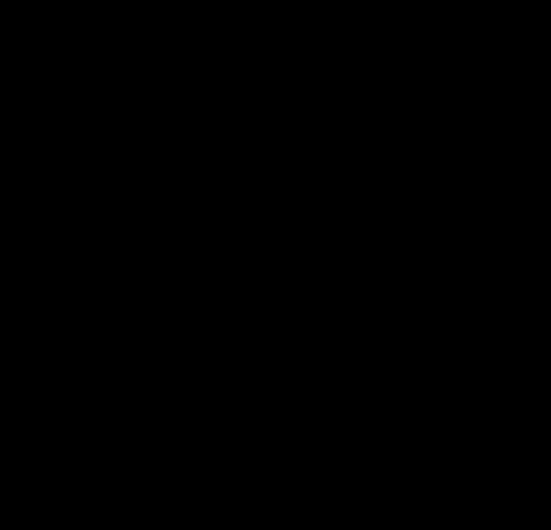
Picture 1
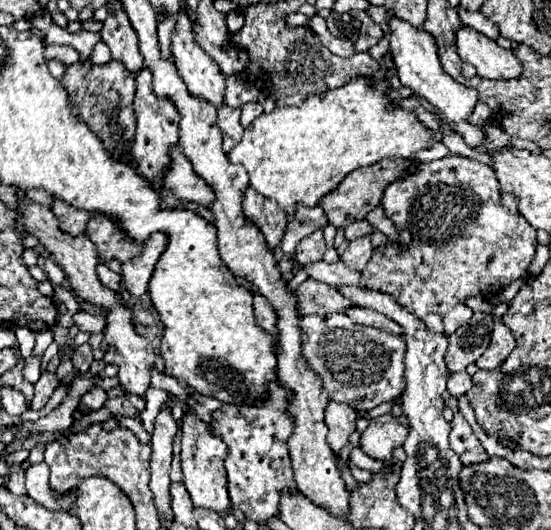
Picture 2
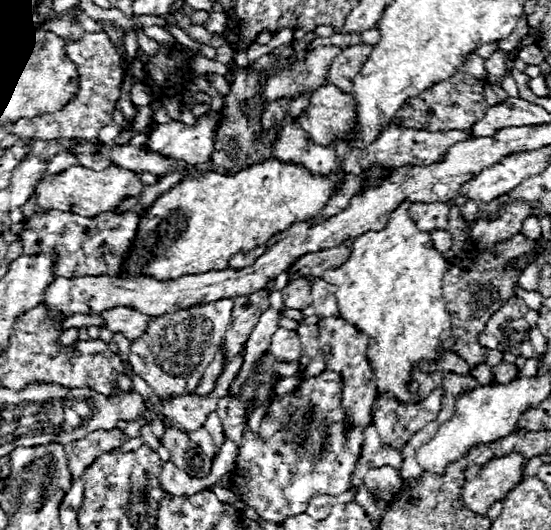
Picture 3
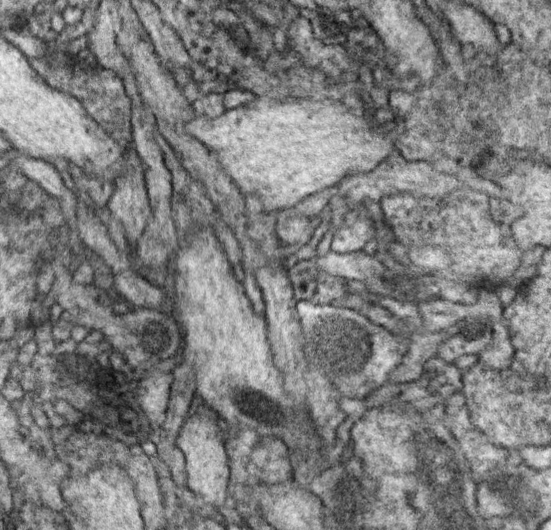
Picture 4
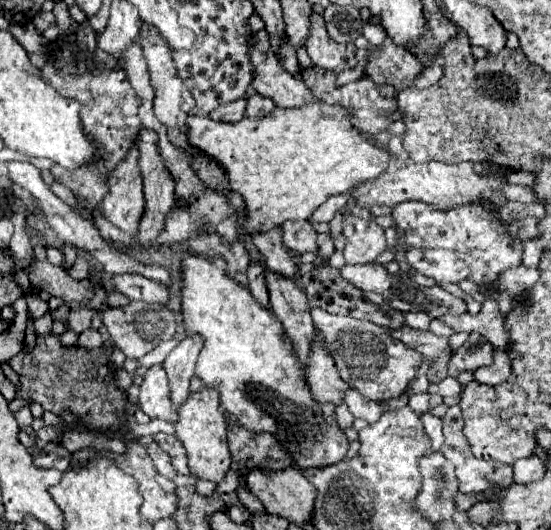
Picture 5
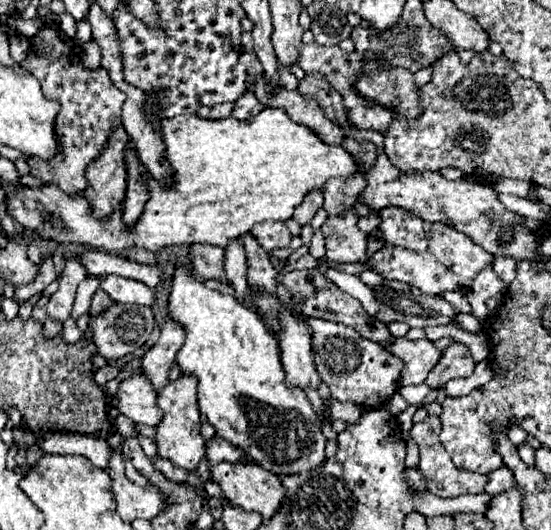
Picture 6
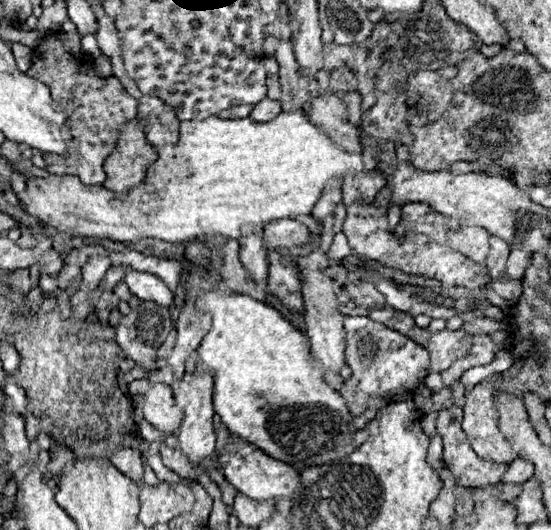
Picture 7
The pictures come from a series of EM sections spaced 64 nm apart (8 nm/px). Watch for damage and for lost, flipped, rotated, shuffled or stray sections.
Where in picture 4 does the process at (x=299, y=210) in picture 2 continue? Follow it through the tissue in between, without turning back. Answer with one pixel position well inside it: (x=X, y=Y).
(x=312, y=206)

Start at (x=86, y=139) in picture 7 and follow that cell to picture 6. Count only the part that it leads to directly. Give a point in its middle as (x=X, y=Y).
(x=91, y=108)

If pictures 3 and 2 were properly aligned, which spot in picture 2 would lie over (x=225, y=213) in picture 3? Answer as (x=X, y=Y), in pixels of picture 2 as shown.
(x=206, y=330)

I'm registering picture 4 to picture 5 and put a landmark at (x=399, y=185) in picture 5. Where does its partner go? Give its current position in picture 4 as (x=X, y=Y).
(x=391, y=181)

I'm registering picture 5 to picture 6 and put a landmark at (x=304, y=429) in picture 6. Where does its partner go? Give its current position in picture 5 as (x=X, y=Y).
(x=328, y=426)

